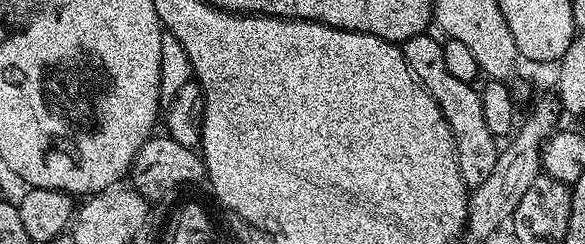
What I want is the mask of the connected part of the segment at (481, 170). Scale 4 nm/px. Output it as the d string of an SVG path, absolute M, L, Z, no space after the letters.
M425 32L412 35L412 39L408 39L401 46L401 50L406 56L408 67L414 73L414 78L430 92L432 99L436 99L454 136L460 175L464 179L467 190L473 191L488 179L495 168L500 145L492 135L492 131L488 131L488 123L484 123L481 92L473 84L461 82L448 71L447 64L444 63L442 47L443 43L430 38Z

